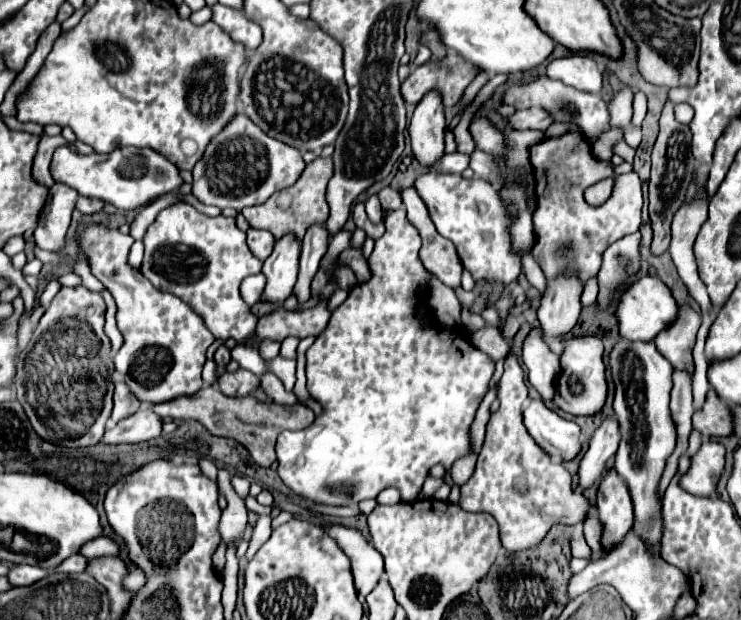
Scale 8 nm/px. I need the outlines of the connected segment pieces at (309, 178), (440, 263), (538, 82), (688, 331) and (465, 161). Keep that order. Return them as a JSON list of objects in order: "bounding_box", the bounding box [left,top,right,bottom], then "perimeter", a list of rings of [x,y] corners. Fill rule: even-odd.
[{"bounding_box":[240,157,334,241],"perimeter":[[[316,157],[312,163],[306,165],[304,173],[298,177],[298,181],[292,187],[276,191],[264,203],[254,205],[254,207],[244,207],[240,213],[246,217],[250,227],[270,231],[274,235],[274,239],[280,239],[284,235],[294,235],[298,241],[302,241],[308,227],[322,225],[330,215],[330,209],[326,203],[326,185],[332,175],[334,175],[332,159],[330,157]]]},{"bounding_box":[402,189,464,289],"perimeter":[[[404,189],[402,199],[404,199],[404,207],[408,211],[408,219],[414,221],[414,225],[422,237],[420,255],[422,255],[424,267],[434,277],[438,277],[444,285],[456,289],[460,285],[464,267],[462,267],[462,261],[458,259],[454,243],[436,231],[436,227],[430,219],[430,213],[428,213],[422,197],[416,193],[416,189]]]},{"bounding_box":[500,75,608,137],"perimeter":[[[540,75],[540,77],[536,77],[530,83],[510,85],[502,93],[502,99],[500,101],[502,101],[502,105],[512,105],[516,109],[540,107],[540,109],[544,109],[550,115],[552,123],[570,123],[572,121],[576,125],[582,125],[582,129],[588,135],[594,135],[594,137],[598,137],[608,127],[608,109],[606,109],[606,103],[602,101],[600,95],[578,91],[574,87],[566,87],[564,83],[554,81],[554,79],[546,77],[546,75]]]},{"bounding_box":[654,305,700,377],"perimeter":[[[678,305],[678,315],[674,317],[674,321],[664,327],[654,339],[656,349],[662,351],[672,367],[676,371],[686,371],[690,377],[694,373],[692,347],[700,321],[700,313],[696,313],[690,305]]]},{"bounding_box":[438,153,470,173],"perimeter":[[[452,153],[442,157],[442,171],[438,173],[462,173],[470,165],[468,153]]]}]

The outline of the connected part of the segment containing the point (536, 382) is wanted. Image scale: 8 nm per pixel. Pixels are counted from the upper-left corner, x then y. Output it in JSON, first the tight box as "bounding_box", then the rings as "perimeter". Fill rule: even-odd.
{"bounding_box":[522,333,560,403],"perimeter":[[[530,333],[522,343],[522,361],[528,369],[528,381],[536,387],[542,399],[550,403],[554,397],[556,377],[560,371],[558,355],[550,351],[550,347],[544,343],[540,335]]]}

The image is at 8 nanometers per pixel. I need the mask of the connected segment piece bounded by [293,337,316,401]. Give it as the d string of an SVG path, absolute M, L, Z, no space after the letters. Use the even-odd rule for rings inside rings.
M306 337L306 339L300 339L300 345L297 347L297 369L296 369L296 378L297 381L294 386L293 392L296 396L302 401L308 400L310 398L310 394L308 393L306 387L306 358L305 353L306 349L312 345L316 341L316 337Z

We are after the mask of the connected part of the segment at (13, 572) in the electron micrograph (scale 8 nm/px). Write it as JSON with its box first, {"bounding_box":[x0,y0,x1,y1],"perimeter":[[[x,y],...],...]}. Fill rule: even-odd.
{"bounding_box":[8,565,48,585],"perimeter":[[[14,565],[10,569],[10,575],[8,579],[14,583],[14,585],[30,585],[30,583],[36,583],[40,579],[44,579],[48,573],[42,569],[42,567],[32,567],[32,565]]]}

